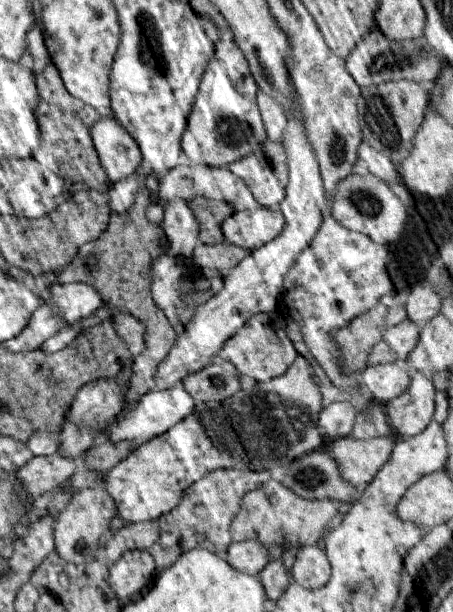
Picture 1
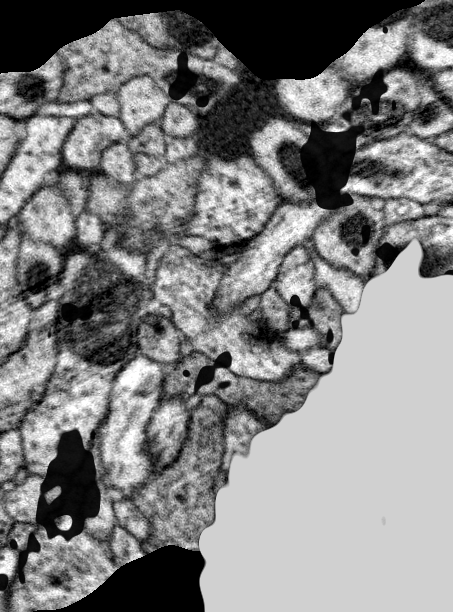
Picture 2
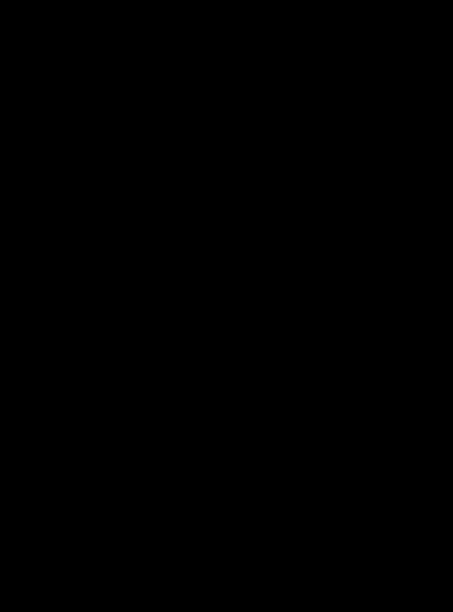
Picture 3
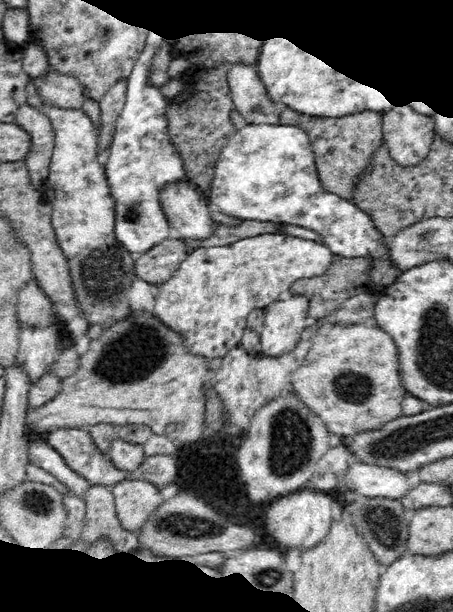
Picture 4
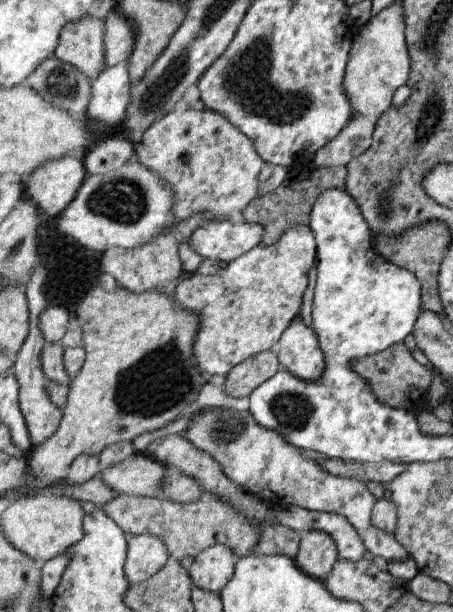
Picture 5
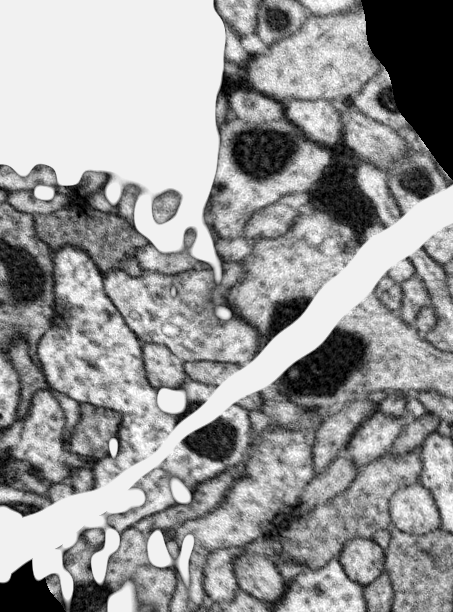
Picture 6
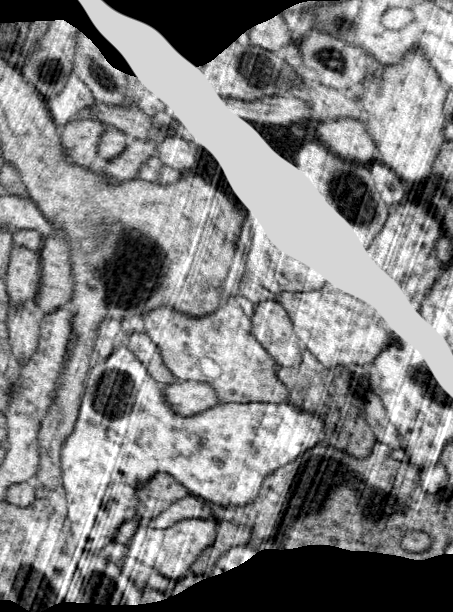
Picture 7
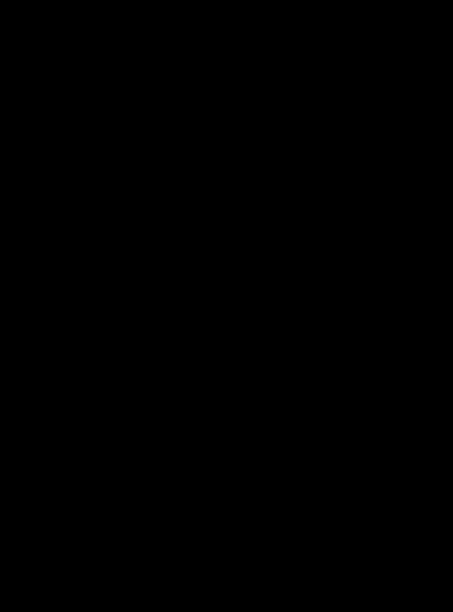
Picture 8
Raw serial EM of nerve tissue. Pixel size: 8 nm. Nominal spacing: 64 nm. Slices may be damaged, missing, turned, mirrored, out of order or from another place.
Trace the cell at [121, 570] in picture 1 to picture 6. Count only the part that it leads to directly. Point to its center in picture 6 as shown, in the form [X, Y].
[260, 579]

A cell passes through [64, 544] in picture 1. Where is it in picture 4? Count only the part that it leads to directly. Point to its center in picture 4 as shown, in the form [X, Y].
[57, 89]

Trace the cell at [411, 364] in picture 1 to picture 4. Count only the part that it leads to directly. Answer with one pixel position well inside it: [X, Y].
[134, 502]

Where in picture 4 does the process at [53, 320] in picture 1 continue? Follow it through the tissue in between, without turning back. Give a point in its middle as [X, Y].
[251, 99]

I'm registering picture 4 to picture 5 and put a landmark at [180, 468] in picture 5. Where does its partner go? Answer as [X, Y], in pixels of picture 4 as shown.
[54, 298]

